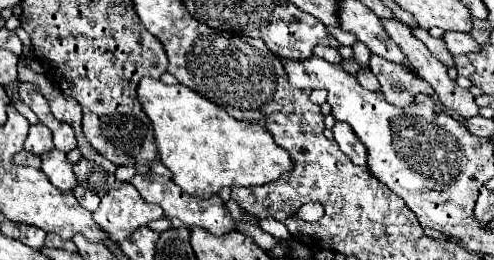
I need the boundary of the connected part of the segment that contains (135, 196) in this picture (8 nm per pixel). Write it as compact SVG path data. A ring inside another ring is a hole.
M123 183L103 195L99 209L93 213L95 223L105 229L113 241L123 241L137 227L143 227L159 217L163 217L163 209L143 201L131 183Z

